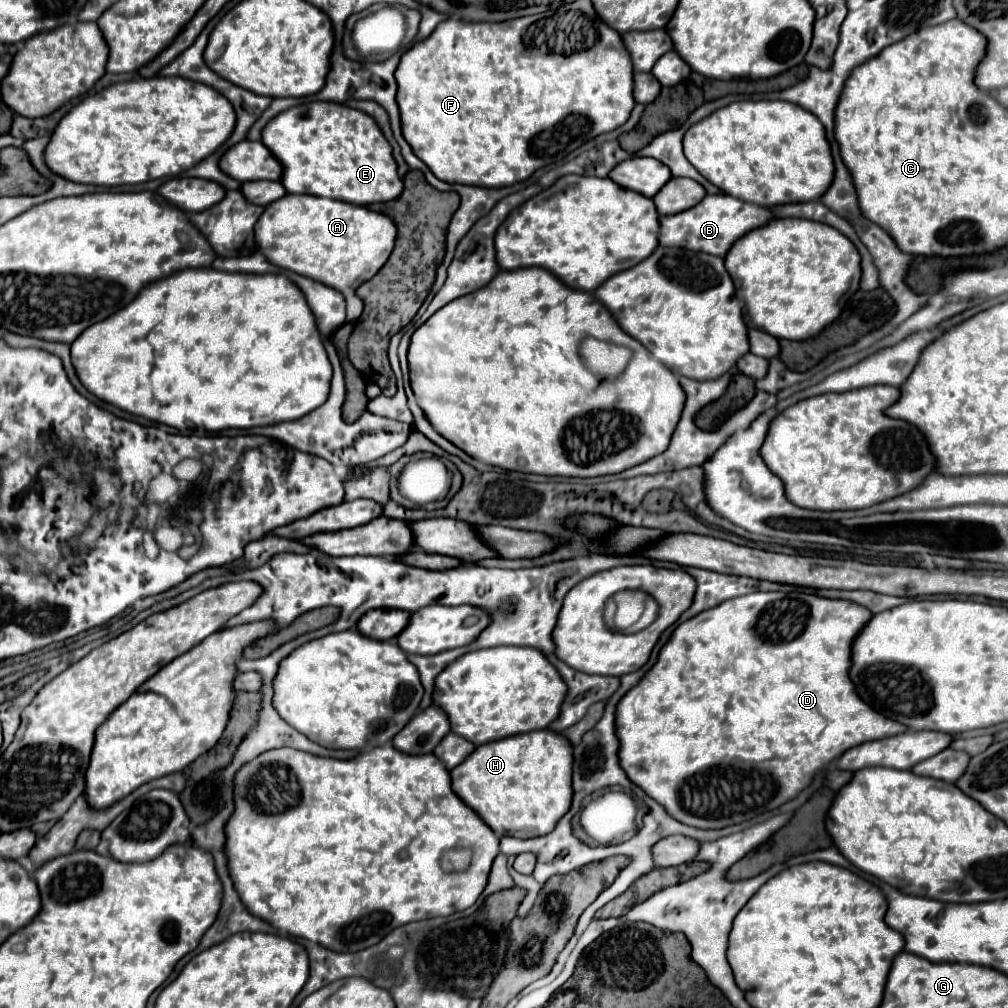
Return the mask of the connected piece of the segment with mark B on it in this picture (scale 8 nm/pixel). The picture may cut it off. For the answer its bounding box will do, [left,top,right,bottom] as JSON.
[660,194,774,258]

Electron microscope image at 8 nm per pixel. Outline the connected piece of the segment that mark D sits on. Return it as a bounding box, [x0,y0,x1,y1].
[616,592,908,828]

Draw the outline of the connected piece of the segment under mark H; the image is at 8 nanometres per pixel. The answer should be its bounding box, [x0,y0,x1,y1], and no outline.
[452,730,572,838]

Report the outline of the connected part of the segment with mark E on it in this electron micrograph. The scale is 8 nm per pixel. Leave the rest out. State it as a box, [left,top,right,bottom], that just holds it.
[262,102,402,206]

